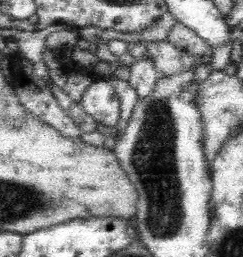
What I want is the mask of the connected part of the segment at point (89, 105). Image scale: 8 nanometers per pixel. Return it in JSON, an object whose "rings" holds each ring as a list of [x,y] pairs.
{"rings":[[[93,71],[94,80],[78,97],[78,105],[95,119],[106,127],[116,127],[118,120],[121,118],[120,100],[115,92],[114,86],[109,80],[101,79]]]}

